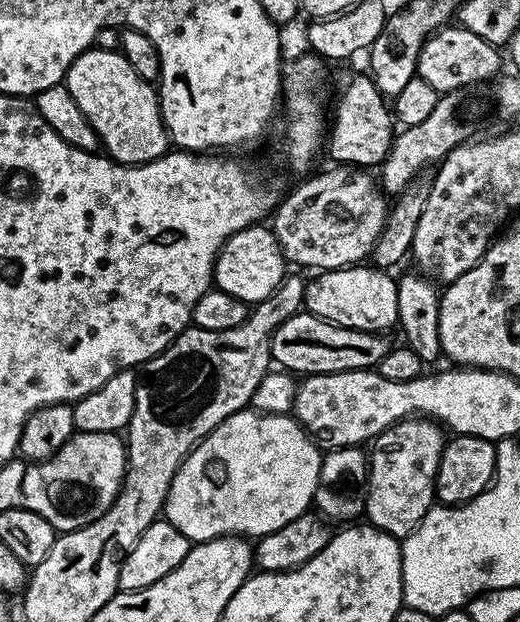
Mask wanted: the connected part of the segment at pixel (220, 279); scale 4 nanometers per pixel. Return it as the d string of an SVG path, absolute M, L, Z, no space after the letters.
M263 223L238 230L238 234L231 236L216 255L215 287L226 294L234 294L234 298L249 306L261 304L284 281L285 275L284 252L280 249L275 232Z

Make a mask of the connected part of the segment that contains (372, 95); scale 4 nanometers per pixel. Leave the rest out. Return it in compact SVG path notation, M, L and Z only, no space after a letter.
M371 75L356 76L340 92L336 113L330 116L330 131L326 136L326 152L340 166L379 166L388 157L394 139L394 116L389 101L376 89Z

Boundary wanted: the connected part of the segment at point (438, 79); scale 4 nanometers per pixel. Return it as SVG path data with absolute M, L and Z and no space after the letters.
M445 26L433 32L422 46L416 71L436 92L453 92L467 84L491 81L499 73L496 71L500 68L500 52L497 45L478 38L478 34L470 34L470 30Z

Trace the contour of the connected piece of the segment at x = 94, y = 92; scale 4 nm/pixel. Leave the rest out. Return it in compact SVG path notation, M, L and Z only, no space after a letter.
M89 48L70 66L66 83L70 94L74 94L74 102L78 102L78 110L94 126L103 151L117 164L149 164L169 151L170 141L160 113L157 89L134 74L134 66L126 62L120 51Z

